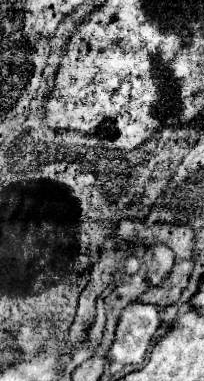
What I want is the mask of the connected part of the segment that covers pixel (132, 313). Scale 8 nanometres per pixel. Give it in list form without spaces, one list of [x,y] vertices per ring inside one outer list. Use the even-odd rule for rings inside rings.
[[[130,303],[128,307],[124,307],[118,319],[116,339],[112,349],[106,353],[106,359],[122,365],[142,363],[146,357],[150,339],[154,337],[158,327],[160,327],[160,321],[158,321],[156,305]]]

